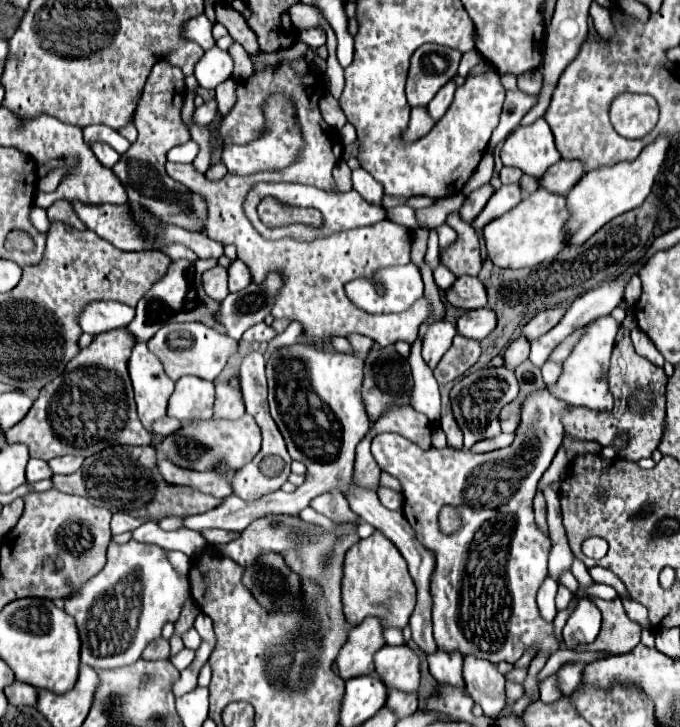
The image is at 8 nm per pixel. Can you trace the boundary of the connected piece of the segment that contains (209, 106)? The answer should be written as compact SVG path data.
M212 99L212 101L204 103L202 107L198 107L198 109L194 111L192 121L194 121L196 125L208 125L208 123L212 123L216 117L218 117L218 105L216 105L216 101Z

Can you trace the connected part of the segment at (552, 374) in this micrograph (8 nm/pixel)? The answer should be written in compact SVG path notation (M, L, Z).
M548 361L548 363L542 367L542 377L544 377L544 383L546 383L546 385L556 383L556 379L560 377L560 371L562 371L562 363Z

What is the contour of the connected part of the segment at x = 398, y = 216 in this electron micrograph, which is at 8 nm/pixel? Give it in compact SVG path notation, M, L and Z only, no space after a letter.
M396 205L396 207L390 207L390 209L384 209L386 211L386 217L390 221L396 221L396 223L402 223L404 227L408 229L416 229L416 217L414 217L414 209L410 209L408 205Z

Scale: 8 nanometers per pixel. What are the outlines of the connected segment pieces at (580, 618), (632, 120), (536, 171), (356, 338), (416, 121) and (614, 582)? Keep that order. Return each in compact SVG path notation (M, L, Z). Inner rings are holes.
M582 599L562 629L566 649L574 651L578 645L592 643L600 633L600 623L598 607L590 599Z
M622 93L612 103L610 121L622 137L644 137L658 121L658 105L650 95Z
M544 117L528 127L516 127L506 137L500 157L504 165L518 167L532 177L542 177L550 165L560 161L560 153L554 147L554 135Z
M348 335L346 339L350 341L350 345L352 345L352 349L354 349L356 353L368 353L368 351L372 349L372 345L374 345L372 339L362 337L362 335Z
M414 107L412 109L412 119L410 119L410 127L404 131L404 137L414 141L422 135L426 135L430 129L434 127L434 119L430 117L426 107Z
M590 567L590 569L588 569L588 573L592 573L592 575L598 579L598 583L612 585L612 587L618 591L618 595L620 595L620 597L628 597L624 583L622 583L622 581L620 581L612 571L608 571L608 569L604 569L604 567Z

